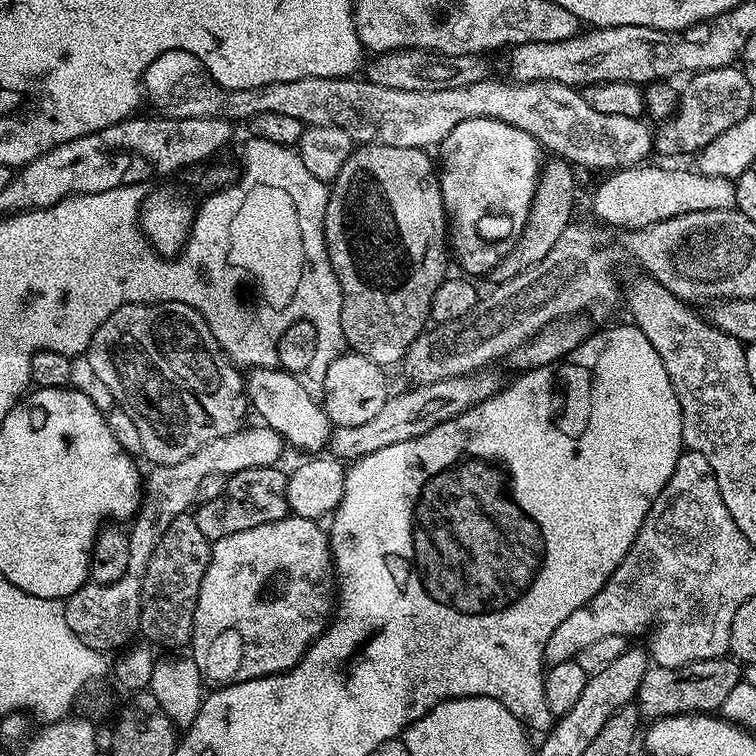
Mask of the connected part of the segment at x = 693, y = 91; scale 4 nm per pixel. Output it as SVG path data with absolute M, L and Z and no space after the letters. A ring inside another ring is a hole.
M729 66L715 68L710 72L698 72L689 80L692 81L689 82L688 89L679 93L675 116L663 121L654 132L655 151L664 156L684 156L687 152L701 153L726 130L742 123L754 108L754 90L743 67Z

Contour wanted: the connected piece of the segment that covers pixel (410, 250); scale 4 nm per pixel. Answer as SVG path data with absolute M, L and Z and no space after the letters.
M364 142L355 150L351 151L348 160L344 164L343 175L352 176L352 181L348 184L348 236L352 239L352 260L356 263L356 281L346 288L346 303L344 305L344 330L347 343L352 343L353 353L370 358L373 362L381 366L396 364L405 359L410 350L410 346L419 336L425 335L429 327L432 314L432 299L438 290L438 286L446 278L448 268L448 256L450 260L450 244L446 237L450 232L450 224L446 219L446 209L444 206L444 195L440 189L440 178L438 168L432 165L429 153L422 148L403 148L402 146L390 146L389 144L373 144Z

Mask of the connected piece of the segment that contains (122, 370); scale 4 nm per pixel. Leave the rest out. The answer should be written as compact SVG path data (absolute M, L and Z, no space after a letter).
M182 302L123 304L118 310L114 310L114 314L110 314L110 318L106 318L106 322L102 322L102 326L92 336L92 342L89 344L86 353L88 364L92 367L92 372L96 376L102 375L104 368L108 371L108 388L120 395L121 402L125 404L121 405L131 413L134 426L138 426L140 448L153 460L153 465L163 466L174 462L182 462L182 458L190 458L190 454L202 450L202 446L206 446L206 442L214 442L214 438L226 438L230 434L234 434L236 424L245 422L246 414L250 412L250 401L246 397L240 396L240 381L237 380L236 372L233 372L232 368L225 369L223 367L220 352L216 352L216 344L212 344L212 339L214 339L213 336L208 336L206 318L200 311L194 310Z

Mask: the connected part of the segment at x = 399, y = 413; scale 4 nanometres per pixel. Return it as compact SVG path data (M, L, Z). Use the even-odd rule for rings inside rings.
M479 372L466 376L455 376L449 380L439 380L436 384L421 383L413 392L400 392L389 395L386 406L378 410L378 418L370 422L362 422L362 426L333 427L327 437L328 448L333 457L341 462L355 462L361 456L369 456L386 446L394 446L398 442L413 440L425 436L434 426L447 420L458 418L471 410L475 404L489 400L495 392L500 391L502 381L488 372Z

